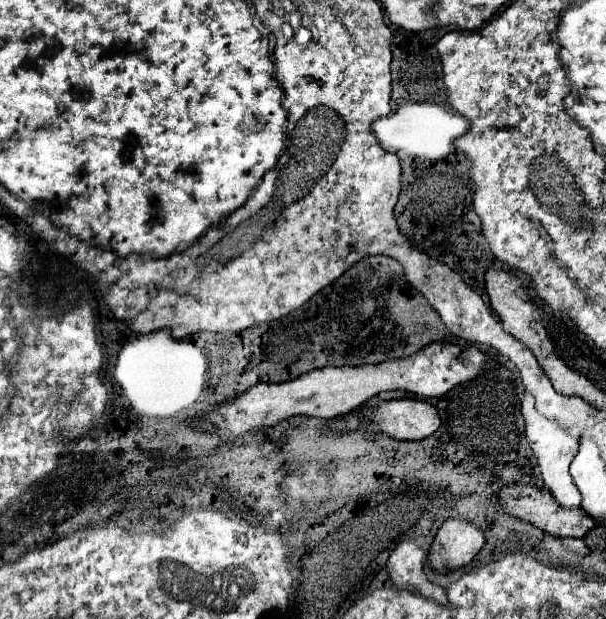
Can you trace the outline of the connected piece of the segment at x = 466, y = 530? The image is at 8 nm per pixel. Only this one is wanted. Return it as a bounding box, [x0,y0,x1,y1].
[429,519,483,573]

